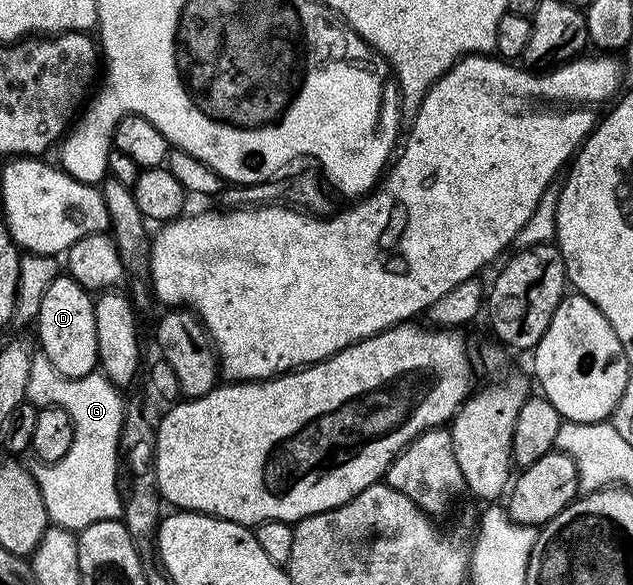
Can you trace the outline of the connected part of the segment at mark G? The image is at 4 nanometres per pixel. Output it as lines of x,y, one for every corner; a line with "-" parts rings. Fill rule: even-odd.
37,350
32,355
26,401
35,408
61,406
71,416
73,424
72,442
64,454
51,463
38,465
39,468
34,469
34,477
40,486
50,523
80,532
101,519
116,517
114,500
99,498
99,494
107,494
115,486
115,454
120,451
127,410
121,404
122,393
118,387
100,371
67,378
58,373
45,353

